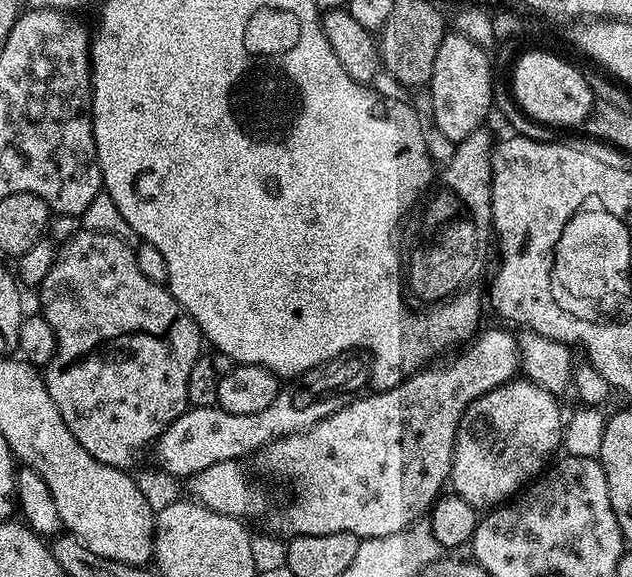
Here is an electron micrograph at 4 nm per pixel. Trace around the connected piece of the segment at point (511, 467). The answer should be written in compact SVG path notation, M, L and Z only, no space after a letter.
M514 379L505 385L497 385L487 391L487 395L475 399L475 403L467 407L455 439L452 492L467 499L467 503L478 511L488 511L518 496L554 460L553 452L562 448L563 415L561 417L559 402L556 396L528 379Z

